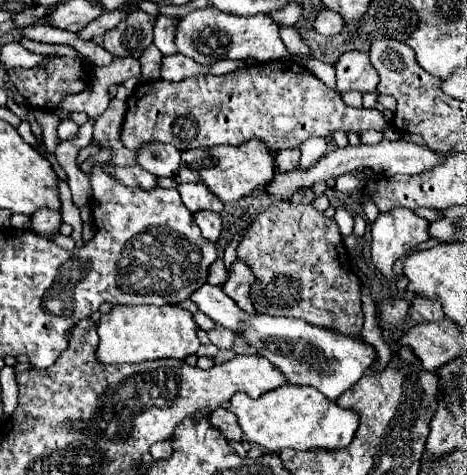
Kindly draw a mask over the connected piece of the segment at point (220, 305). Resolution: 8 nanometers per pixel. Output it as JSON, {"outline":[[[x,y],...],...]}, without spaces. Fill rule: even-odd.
{"outline":[[[203,284],[199,292],[191,296],[191,300],[199,306],[201,312],[205,312],[209,318],[213,318],[217,324],[229,328],[235,336],[243,332],[243,340],[251,344],[261,356],[273,362],[289,380],[289,384],[295,386],[315,386],[321,390],[327,398],[337,400],[347,388],[351,388],[367,366],[377,358],[375,348],[361,344],[349,336],[339,336],[329,332],[327,328],[311,326],[297,318],[283,318],[283,316],[267,316],[267,314],[247,314],[243,308],[239,308],[221,286]]]}

